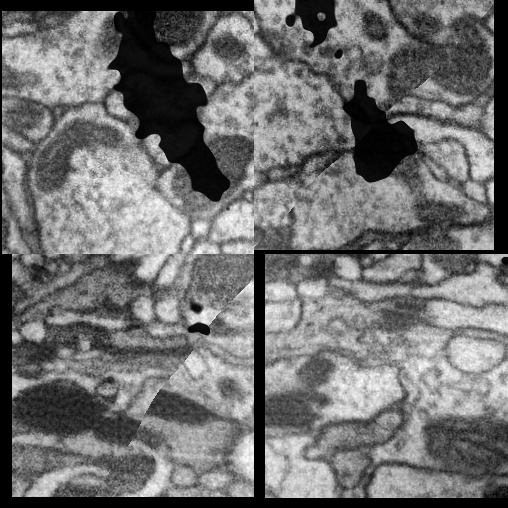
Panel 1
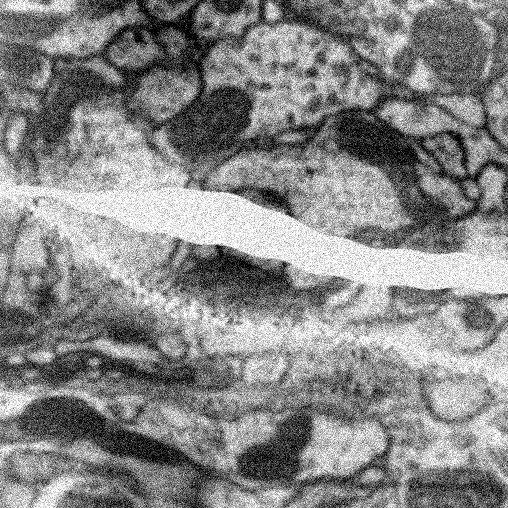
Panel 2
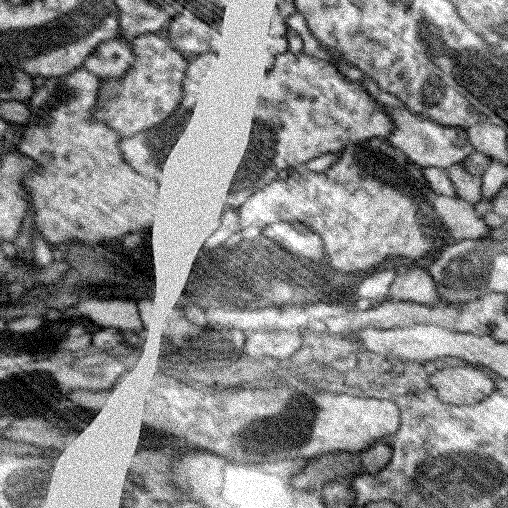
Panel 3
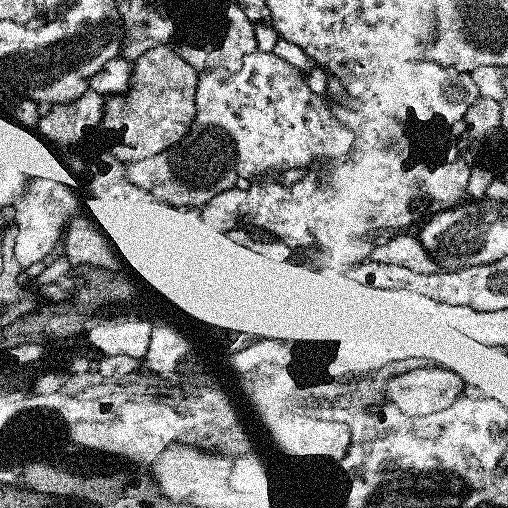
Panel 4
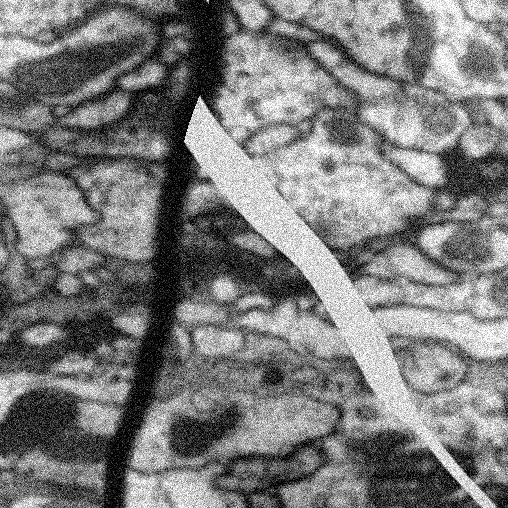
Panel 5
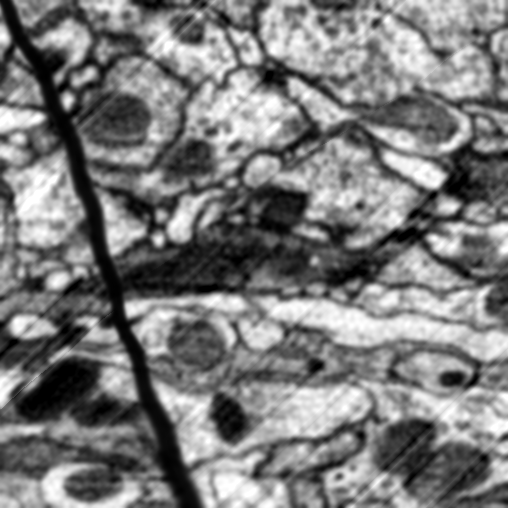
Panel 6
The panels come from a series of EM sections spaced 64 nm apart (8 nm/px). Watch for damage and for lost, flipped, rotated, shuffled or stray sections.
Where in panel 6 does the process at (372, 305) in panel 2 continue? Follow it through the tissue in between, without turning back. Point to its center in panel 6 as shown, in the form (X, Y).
(413, 265)

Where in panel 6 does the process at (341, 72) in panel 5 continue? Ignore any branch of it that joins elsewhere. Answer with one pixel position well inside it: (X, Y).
(403, 119)

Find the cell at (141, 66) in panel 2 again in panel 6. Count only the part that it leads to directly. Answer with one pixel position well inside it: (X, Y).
(89, 75)

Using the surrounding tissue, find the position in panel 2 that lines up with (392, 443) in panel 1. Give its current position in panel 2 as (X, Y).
(377, 497)

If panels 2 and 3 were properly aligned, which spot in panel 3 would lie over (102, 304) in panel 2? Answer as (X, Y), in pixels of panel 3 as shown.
(82, 267)

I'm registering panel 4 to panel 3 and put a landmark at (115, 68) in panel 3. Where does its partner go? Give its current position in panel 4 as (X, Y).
(124, 88)

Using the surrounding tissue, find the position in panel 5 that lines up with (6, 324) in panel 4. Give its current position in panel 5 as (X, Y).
(23, 308)

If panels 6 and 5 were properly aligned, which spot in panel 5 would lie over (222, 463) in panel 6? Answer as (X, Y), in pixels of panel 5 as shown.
(180, 473)

